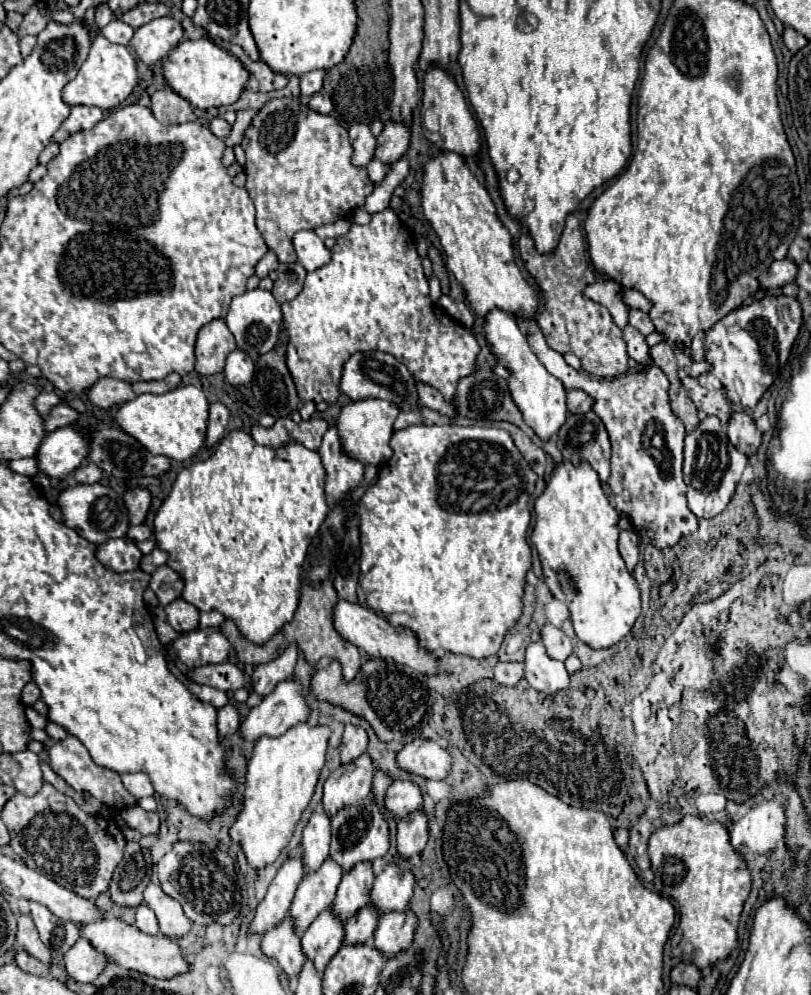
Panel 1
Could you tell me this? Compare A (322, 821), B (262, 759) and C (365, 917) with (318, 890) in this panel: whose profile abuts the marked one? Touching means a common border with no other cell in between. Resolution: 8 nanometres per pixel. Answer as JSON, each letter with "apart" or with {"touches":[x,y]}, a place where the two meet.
{"A":{"touches":[319,866]},"B":"apart","C":"apart"}

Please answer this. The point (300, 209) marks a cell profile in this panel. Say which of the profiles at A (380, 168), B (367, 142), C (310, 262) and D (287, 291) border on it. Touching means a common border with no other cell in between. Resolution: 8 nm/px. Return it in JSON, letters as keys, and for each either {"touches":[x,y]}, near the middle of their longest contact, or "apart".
{"A":{"touches":[369,176]},"B":{"touches":[352,151]},"C":{"touches":[293,244]},"D":{"touches":[288,262]}}

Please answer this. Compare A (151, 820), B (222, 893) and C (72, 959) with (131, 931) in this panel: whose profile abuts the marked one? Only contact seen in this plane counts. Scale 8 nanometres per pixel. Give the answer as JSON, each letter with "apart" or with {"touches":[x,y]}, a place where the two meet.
{"A":"apart","B":"apart","C":{"touches":[94,947]}}

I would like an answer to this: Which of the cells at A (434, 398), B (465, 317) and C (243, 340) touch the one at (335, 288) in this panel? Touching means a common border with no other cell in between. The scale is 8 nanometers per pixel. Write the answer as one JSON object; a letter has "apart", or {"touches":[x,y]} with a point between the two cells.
{"A":{"touches":[435,388]},"B":{"touches":[452,316]},"C":{"touches":[281,315]}}

